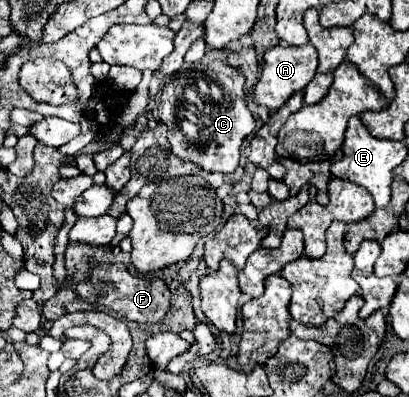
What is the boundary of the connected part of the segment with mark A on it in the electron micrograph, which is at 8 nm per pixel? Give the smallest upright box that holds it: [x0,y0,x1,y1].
[253,43,317,111]

